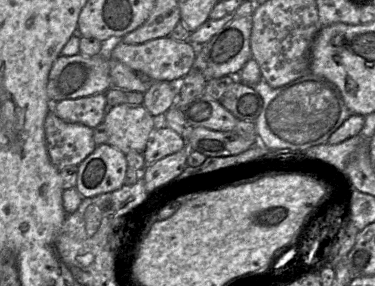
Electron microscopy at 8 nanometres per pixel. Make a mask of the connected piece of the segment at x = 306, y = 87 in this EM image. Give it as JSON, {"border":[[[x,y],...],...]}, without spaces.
{"border":[[[313,73],[278,88],[271,87],[263,79],[249,86],[252,86],[263,100],[262,110],[254,123],[261,142],[270,150],[304,151],[327,143],[331,134],[352,114],[339,89]]]}

